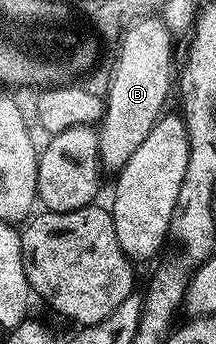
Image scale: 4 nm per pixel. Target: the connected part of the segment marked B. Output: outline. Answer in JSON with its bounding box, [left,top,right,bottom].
[99,18,176,170]

